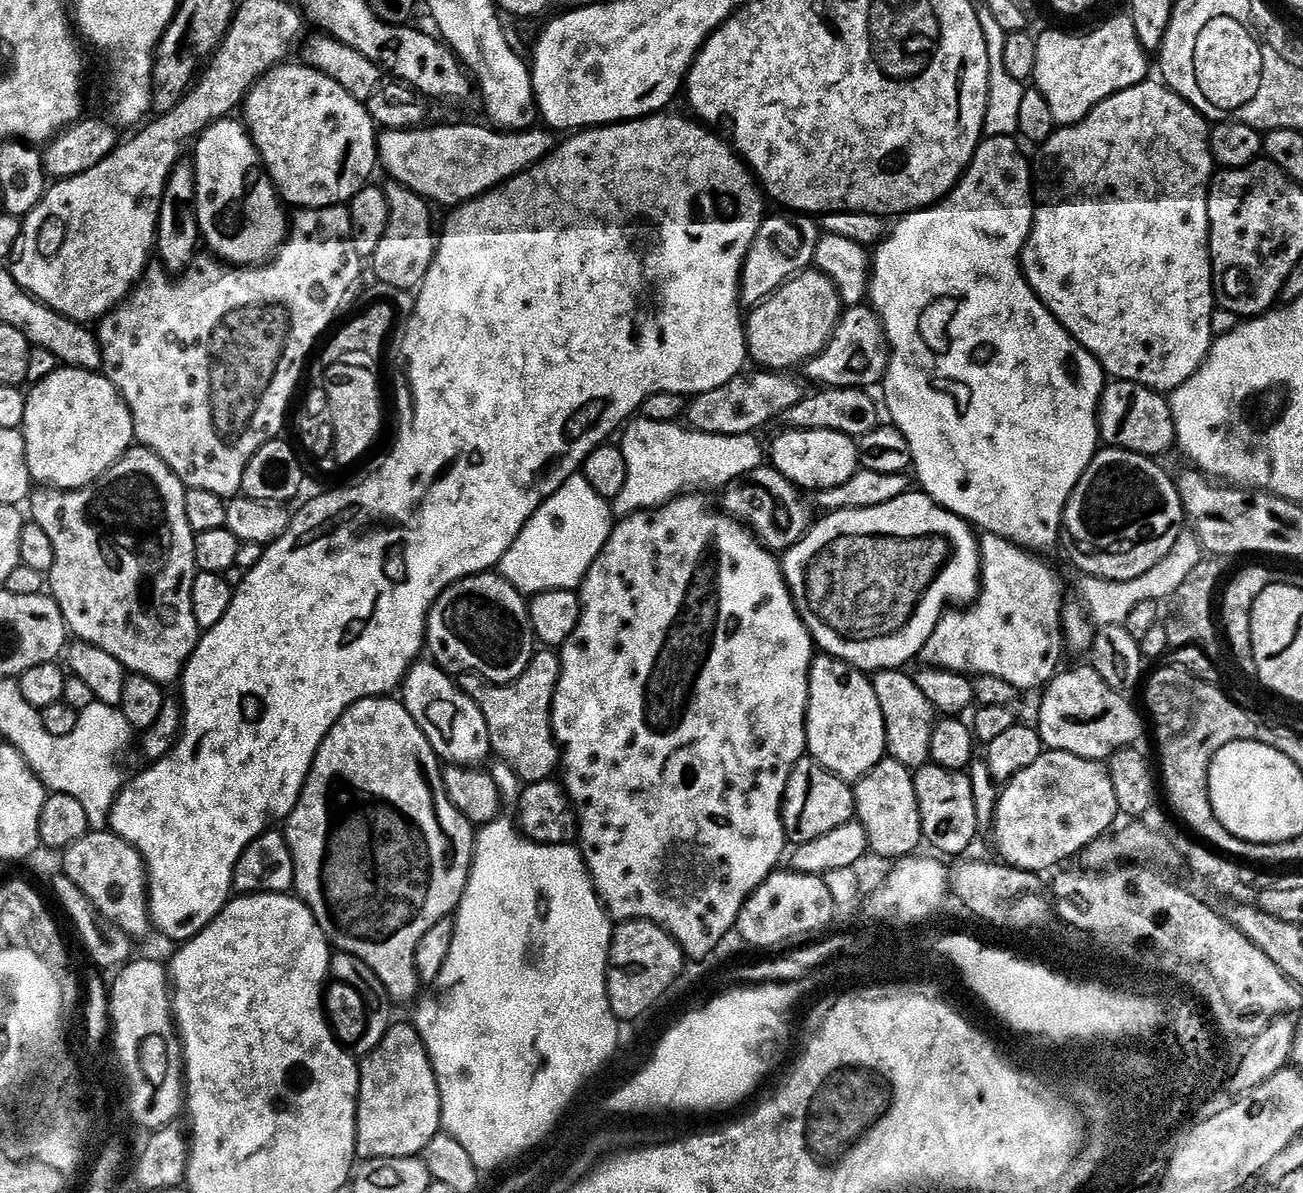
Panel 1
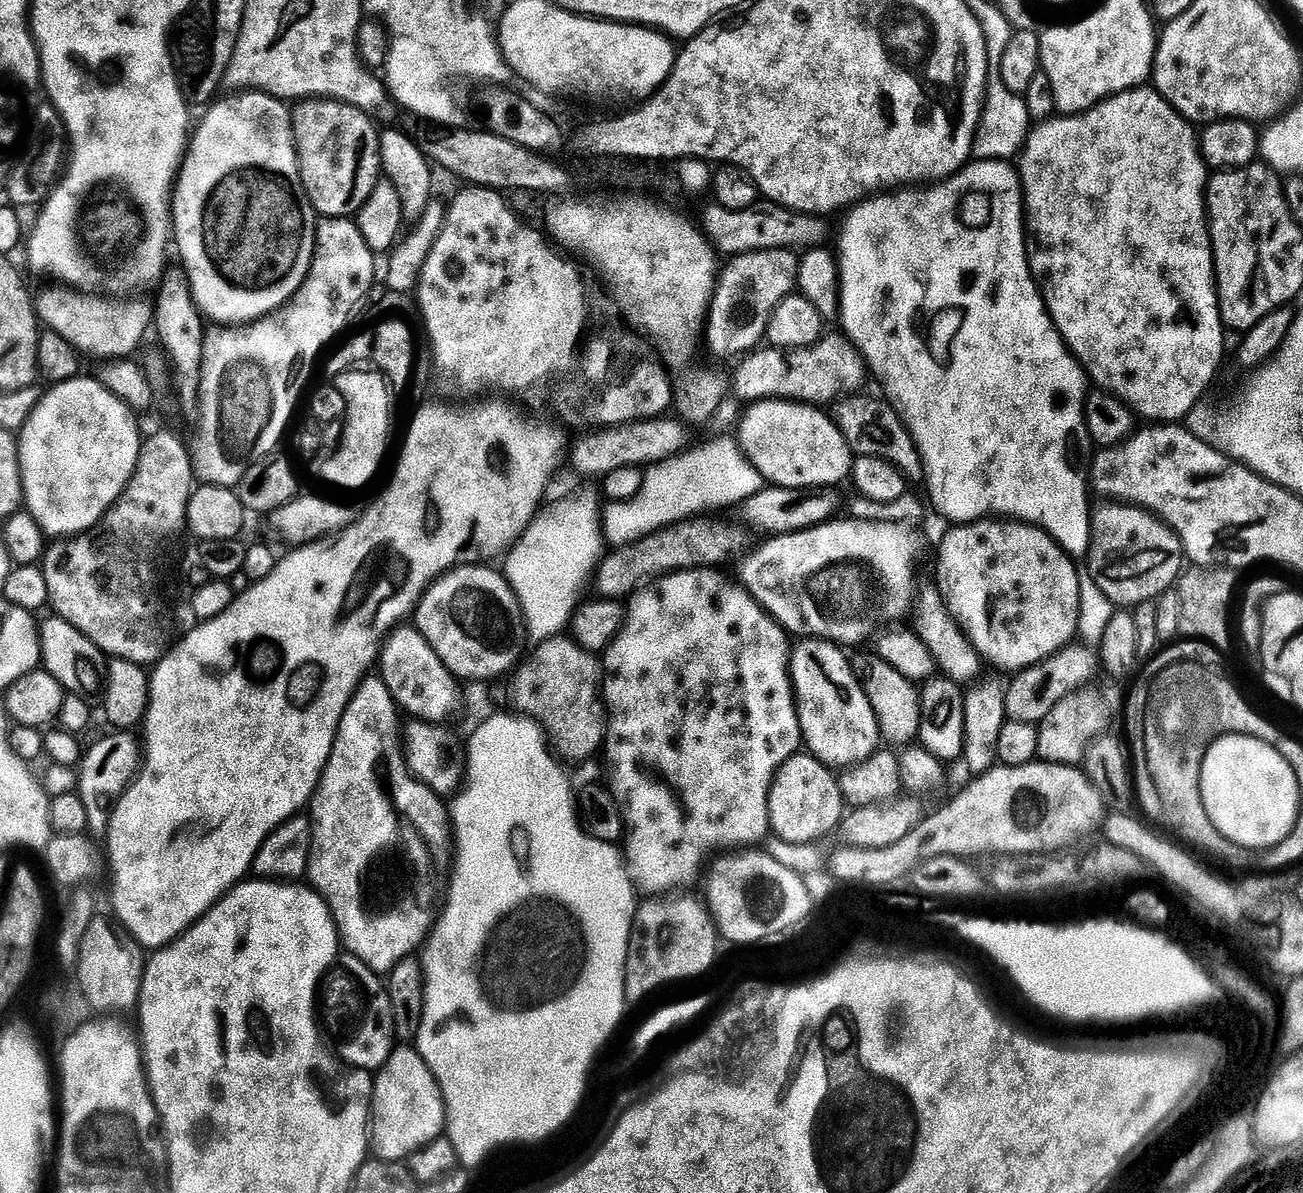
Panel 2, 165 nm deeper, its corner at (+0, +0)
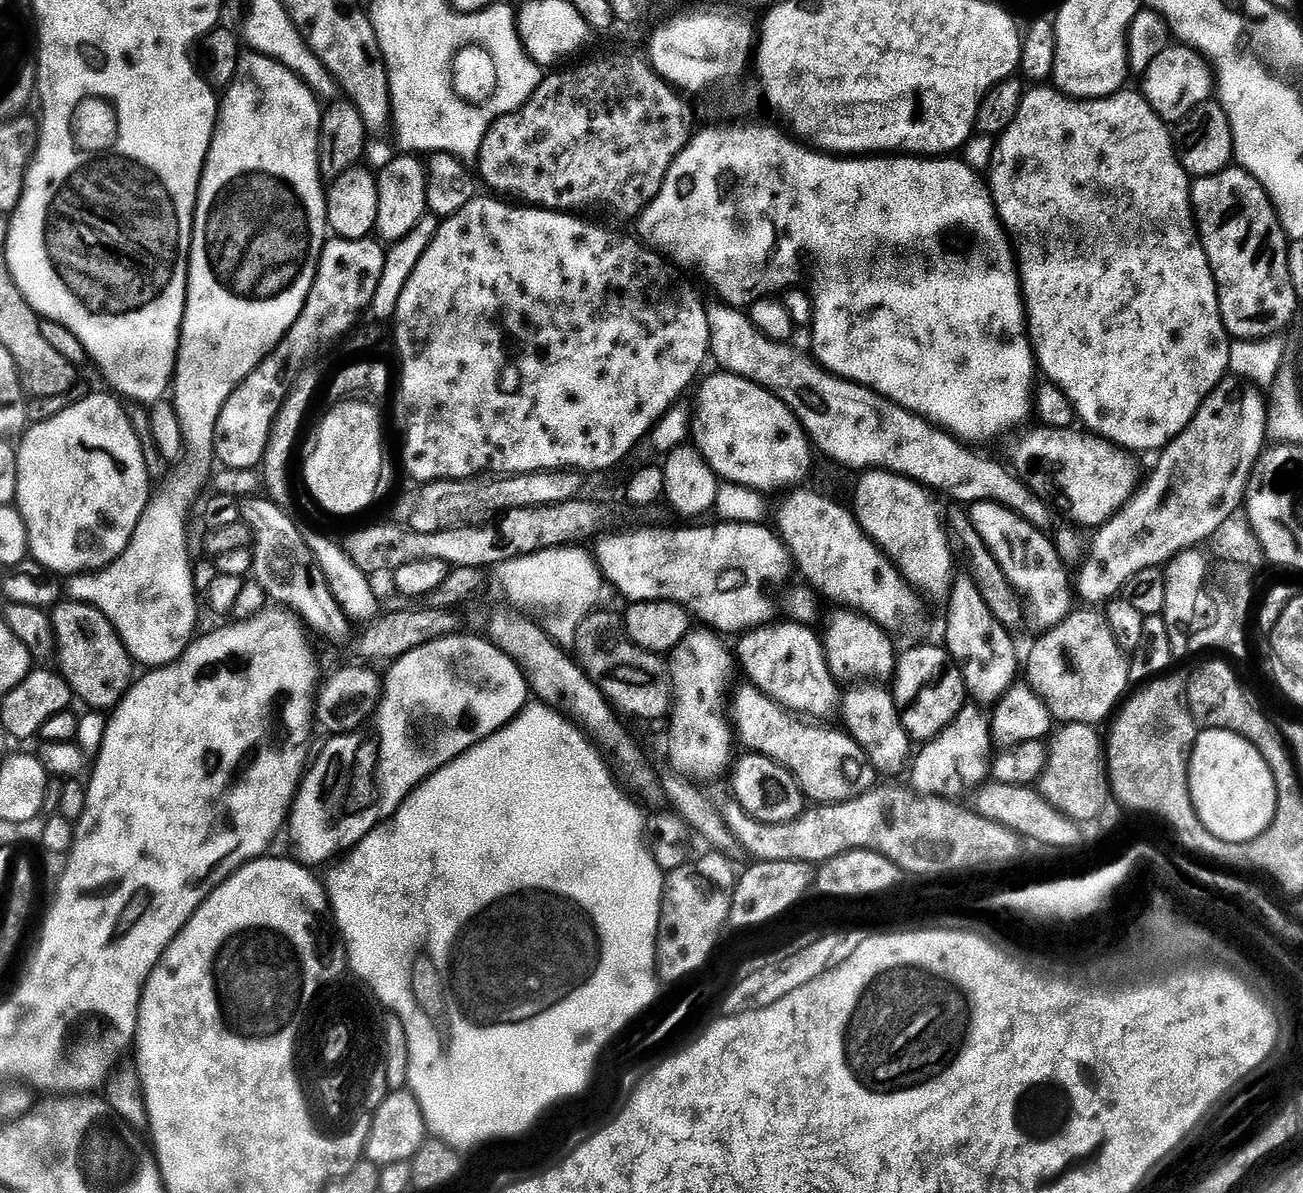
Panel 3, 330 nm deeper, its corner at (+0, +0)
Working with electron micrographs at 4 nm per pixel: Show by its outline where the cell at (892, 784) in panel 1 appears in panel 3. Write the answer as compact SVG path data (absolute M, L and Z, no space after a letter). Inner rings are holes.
M747 686L741 690L740 694L736 698L736 720L734 716L734 724L738 731L738 736L740 736L743 742L748 746L747 751L752 754L759 754L770 758L774 762L778 762L787 772L791 772L793 778L800 783L800 788L804 792L805 797L813 805L823 806L825 804L841 804L847 800L856 800L864 792L871 792L873 788L877 787L878 784L878 773L876 767L868 761L868 755L858 746L858 742L853 740L851 736L848 735L847 731L841 730L839 727L836 728L823 728L823 723L820 722L809 722L807 719L801 718L799 715L793 714L788 711L787 708L783 708L780 704L776 704L772 701L769 696L765 696L759 688L755 686Z

